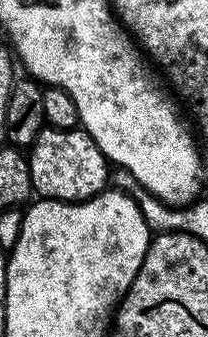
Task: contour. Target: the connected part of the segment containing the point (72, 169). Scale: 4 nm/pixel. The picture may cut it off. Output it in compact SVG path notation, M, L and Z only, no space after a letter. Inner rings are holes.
M43 128L40 136L36 136L33 146L29 147L28 157L34 194L42 198L52 198L56 202L86 202L107 189L106 177L109 176L111 167L108 165L105 156L100 152L100 148L90 139L89 134L81 128L76 130Z

